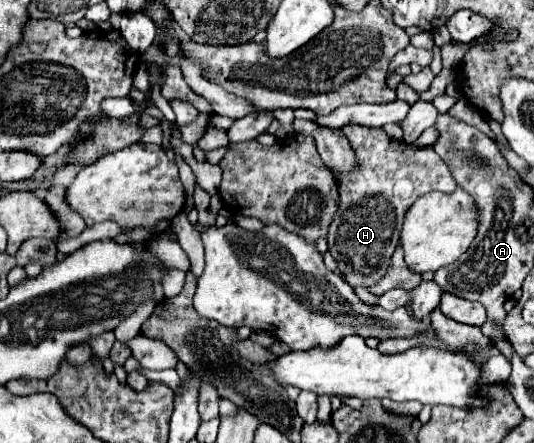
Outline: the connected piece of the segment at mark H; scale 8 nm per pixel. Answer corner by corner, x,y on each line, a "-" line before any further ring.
348,123
342,131
356,151
358,171
336,177
340,207
328,231
328,251
336,259
338,271
342,271
348,285
374,287
390,267
406,211
420,195
430,191
452,193
456,183
432,147
412,147
404,141
394,141
378,127

